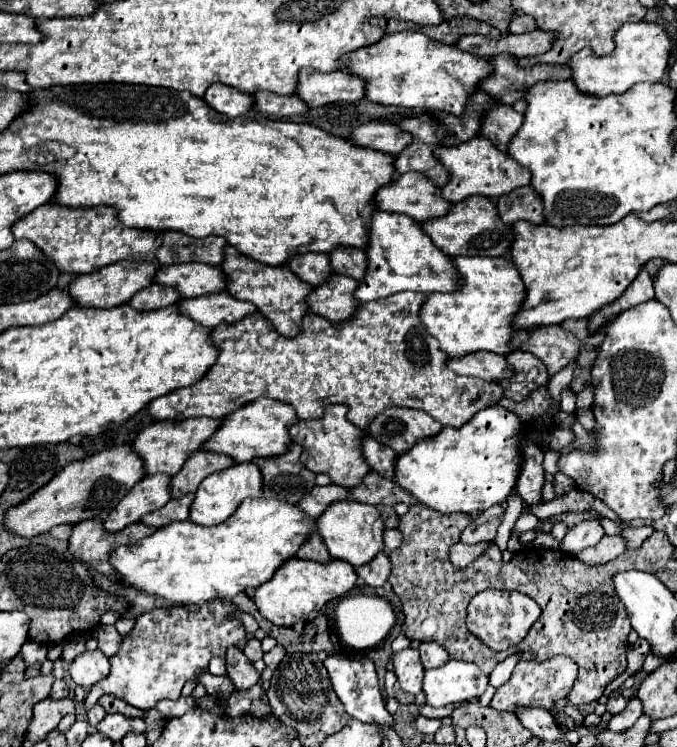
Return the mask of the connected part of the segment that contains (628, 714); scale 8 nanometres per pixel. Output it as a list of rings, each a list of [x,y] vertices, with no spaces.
[[[631,697],[631,699],[629,699],[629,705],[627,705],[621,713],[617,713],[617,715],[611,717],[611,721],[607,723],[607,727],[609,727],[611,731],[625,731],[625,729],[633,727],[633,723],[635,723],[641,715],[643,715],[641,701],[639,701],[637,697]]]

